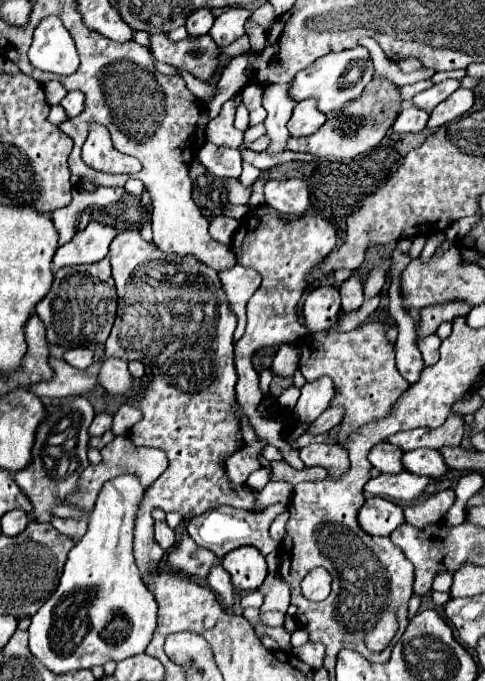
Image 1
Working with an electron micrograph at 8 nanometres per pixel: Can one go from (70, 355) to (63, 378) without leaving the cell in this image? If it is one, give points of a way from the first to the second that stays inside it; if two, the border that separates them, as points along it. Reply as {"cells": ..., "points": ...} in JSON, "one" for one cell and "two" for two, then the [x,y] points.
{"cells":"two","points":[[64,359],[66,362],[68,362],[68,364],[71,364],[74,368],[77,369],[89,368],[93,363],[95,363],[97,359]]}

